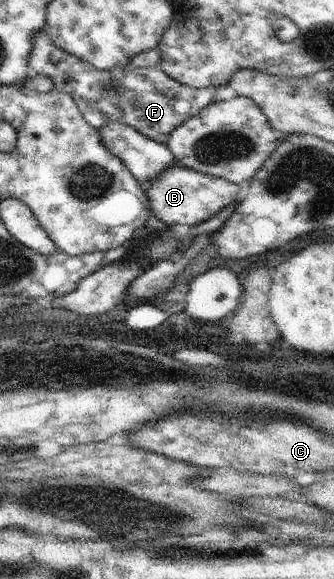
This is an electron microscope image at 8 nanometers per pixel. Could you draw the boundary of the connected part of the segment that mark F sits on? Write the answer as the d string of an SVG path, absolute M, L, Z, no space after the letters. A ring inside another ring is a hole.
M39 31L34 38L34 45L29 55L29 65L38 74L48 76L54 82L54 88L69 93L77 103L83 118L91 124L93 128L101 128L107 123L117 121L124 125L138 130L141 134L148 136L158 143L166 143L171 133L184 122L199 114L207 105L215 103L215 94L219 92L219 87L208 86L201 89L188 87L179 81L167 76L162 69L155 67L113 67L110 70L96 69L91 63L77 58L66 50L59 48L52 38L45 32Z

